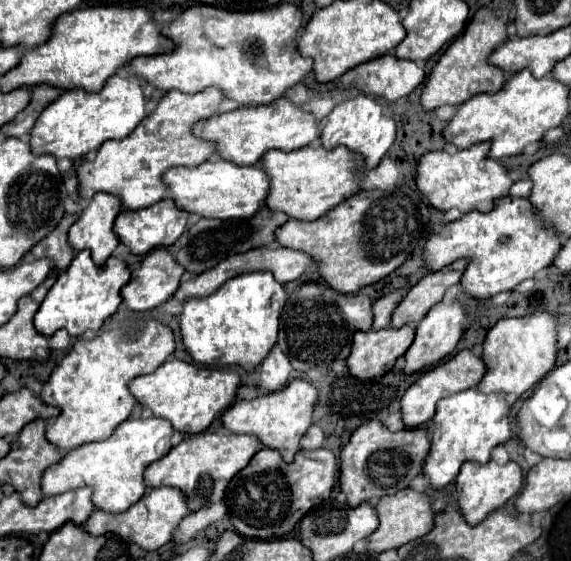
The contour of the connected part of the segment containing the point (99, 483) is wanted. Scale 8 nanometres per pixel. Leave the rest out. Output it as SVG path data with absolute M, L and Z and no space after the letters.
M138 418L124 420L118 424L114 434L102 442L82 444L76 450L70 450L62 456L58 464L52 464L42 474L42 494L54 496L68 490L76 490L82 486L92 488L92 502L98 510L106 512L124 512L132 504L136 504L144 492L144 470L158 458L166 456L172 444L160 444L172 436L172 424L162 418Z

